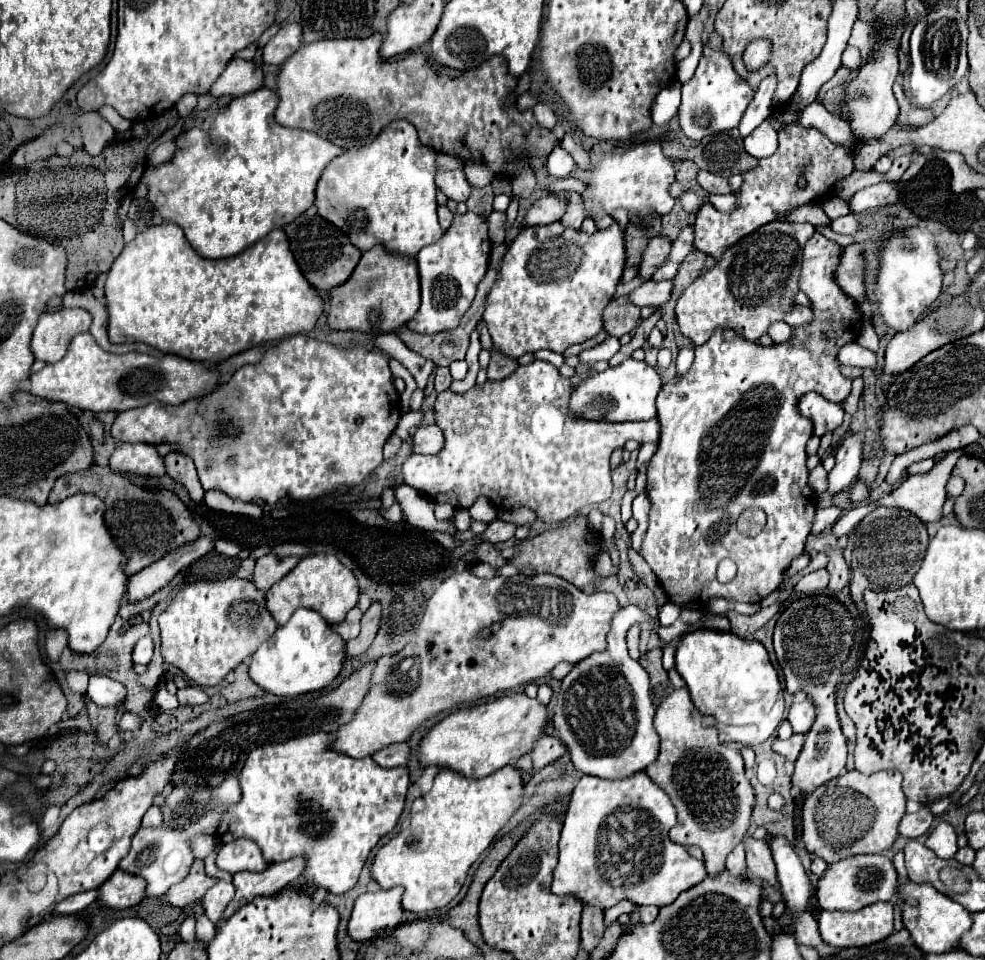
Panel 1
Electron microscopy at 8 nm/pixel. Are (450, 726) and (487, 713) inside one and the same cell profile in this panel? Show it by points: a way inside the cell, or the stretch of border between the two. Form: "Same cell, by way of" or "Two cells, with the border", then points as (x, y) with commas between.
Same cell, by way of (452, 724), (479, 722)

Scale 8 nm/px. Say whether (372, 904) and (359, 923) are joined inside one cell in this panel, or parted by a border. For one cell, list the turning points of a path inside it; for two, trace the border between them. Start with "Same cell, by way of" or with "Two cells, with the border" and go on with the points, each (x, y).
Same cell, by way of (367, 913)

